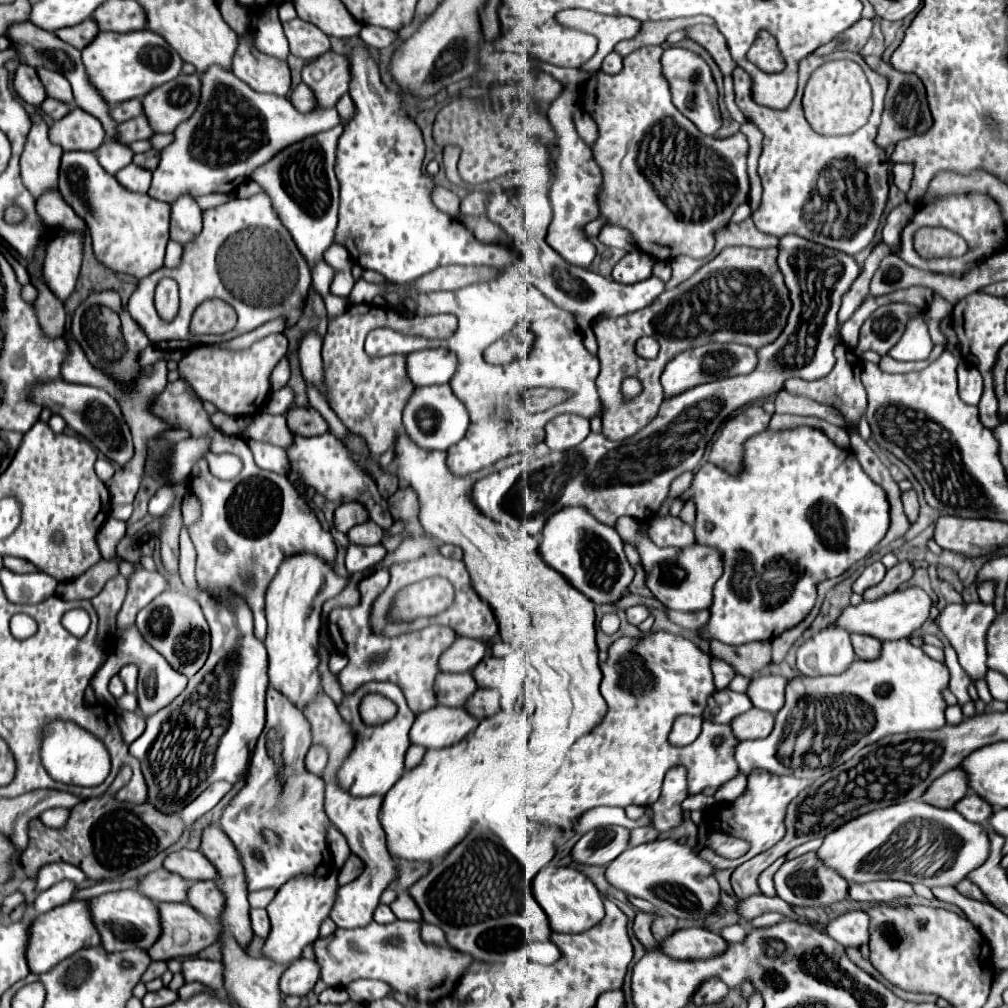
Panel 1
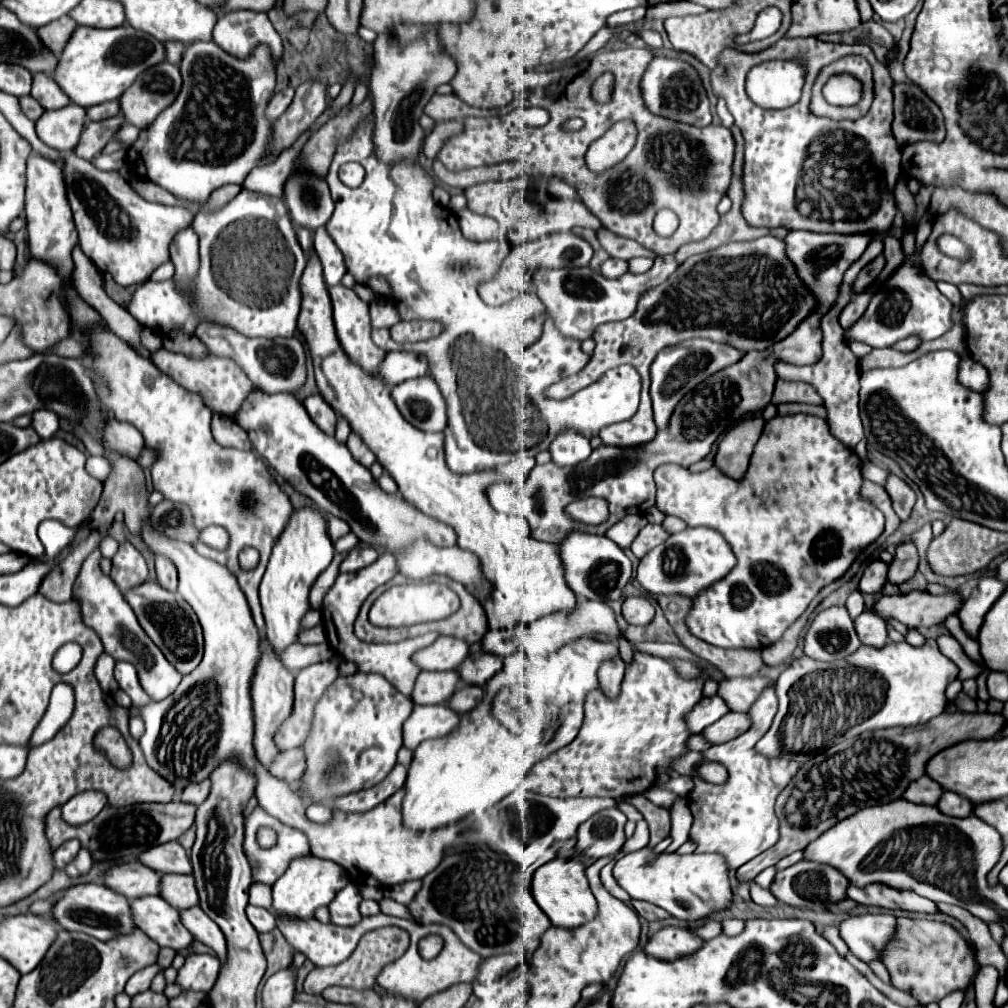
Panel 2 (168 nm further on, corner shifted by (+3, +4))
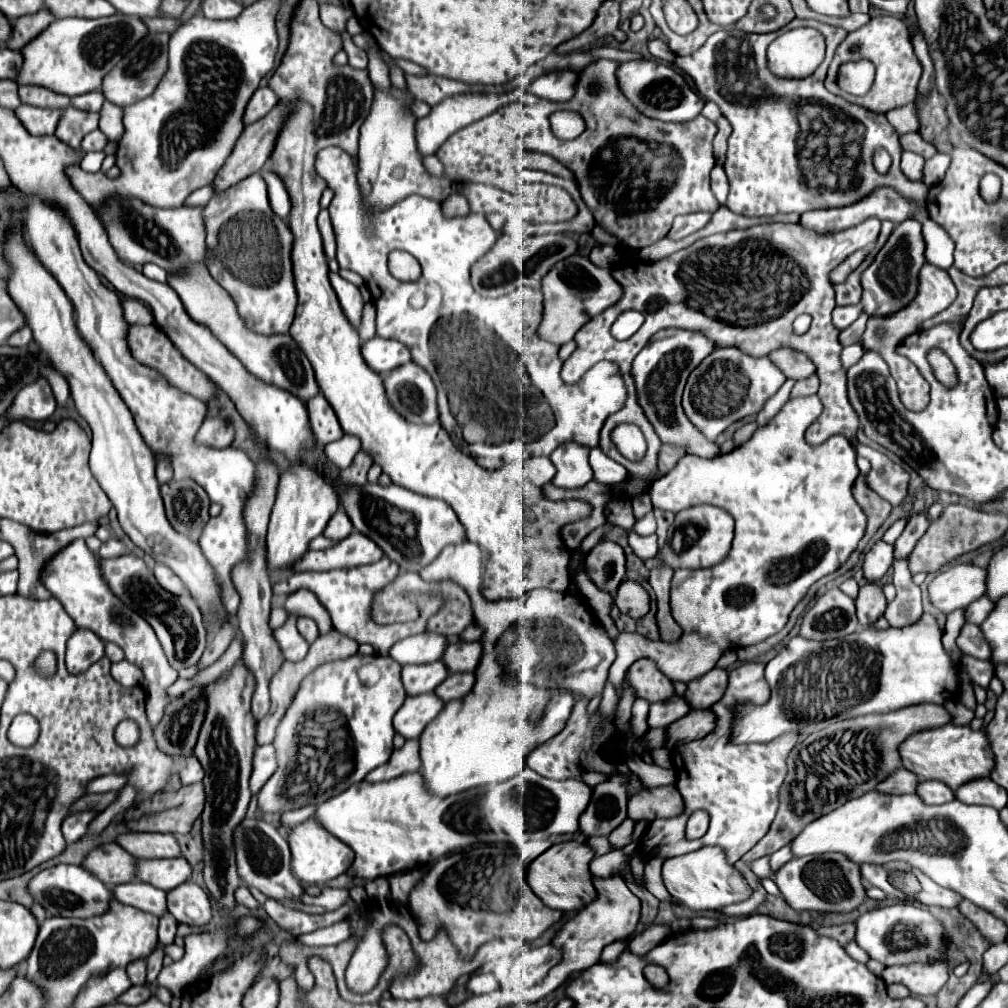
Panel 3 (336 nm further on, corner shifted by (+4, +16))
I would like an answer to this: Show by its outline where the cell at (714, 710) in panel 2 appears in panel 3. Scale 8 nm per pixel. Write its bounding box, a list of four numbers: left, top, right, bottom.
[648,696,690,728]

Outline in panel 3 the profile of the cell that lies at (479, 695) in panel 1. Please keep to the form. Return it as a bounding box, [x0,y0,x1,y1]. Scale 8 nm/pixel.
[434,674,474,702]

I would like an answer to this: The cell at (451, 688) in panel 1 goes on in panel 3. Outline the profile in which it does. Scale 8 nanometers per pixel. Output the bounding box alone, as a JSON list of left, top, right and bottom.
[402,660,448,696]

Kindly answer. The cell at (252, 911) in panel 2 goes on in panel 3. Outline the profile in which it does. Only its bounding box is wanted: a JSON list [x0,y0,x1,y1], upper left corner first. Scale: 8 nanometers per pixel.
[234,884,258,910]

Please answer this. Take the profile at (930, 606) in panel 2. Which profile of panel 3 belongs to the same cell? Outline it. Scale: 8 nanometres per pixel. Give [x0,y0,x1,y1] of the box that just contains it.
[928,564,986,614]

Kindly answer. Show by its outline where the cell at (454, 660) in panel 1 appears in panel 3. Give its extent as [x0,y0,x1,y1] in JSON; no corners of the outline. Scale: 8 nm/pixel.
[388,632,446,664]

